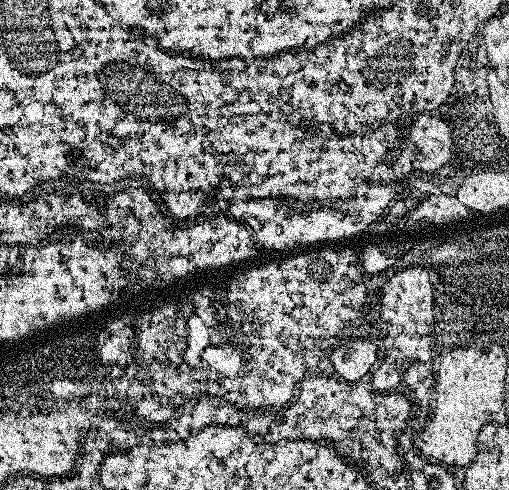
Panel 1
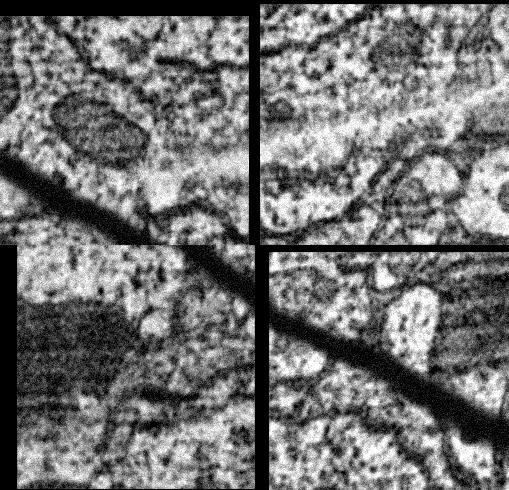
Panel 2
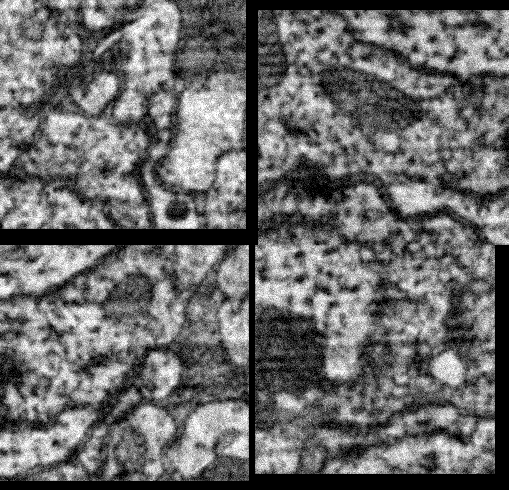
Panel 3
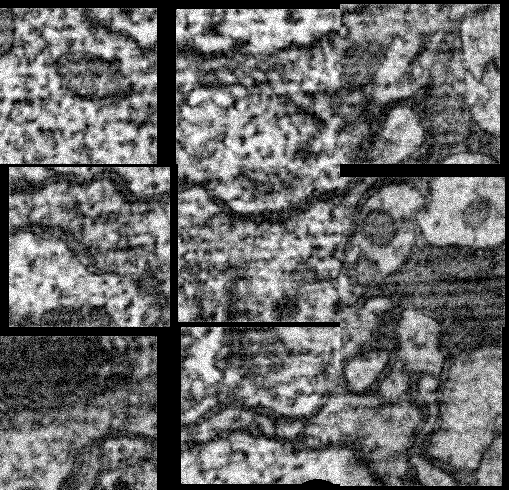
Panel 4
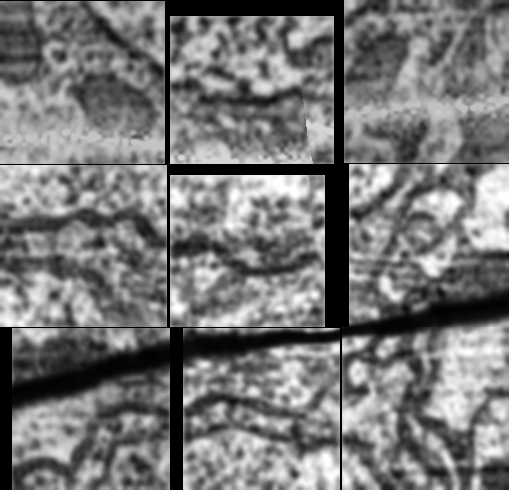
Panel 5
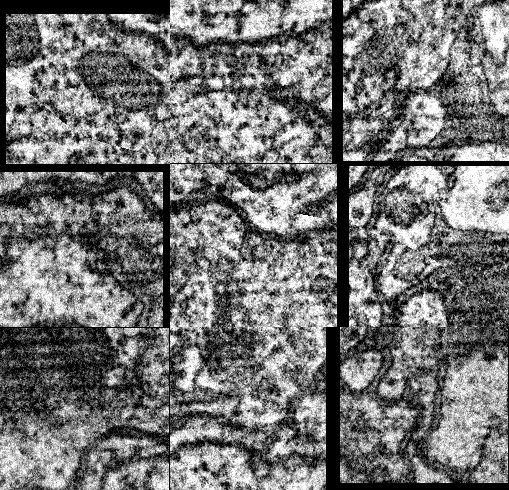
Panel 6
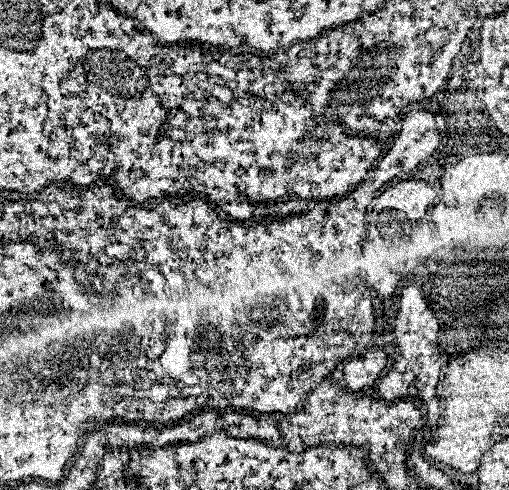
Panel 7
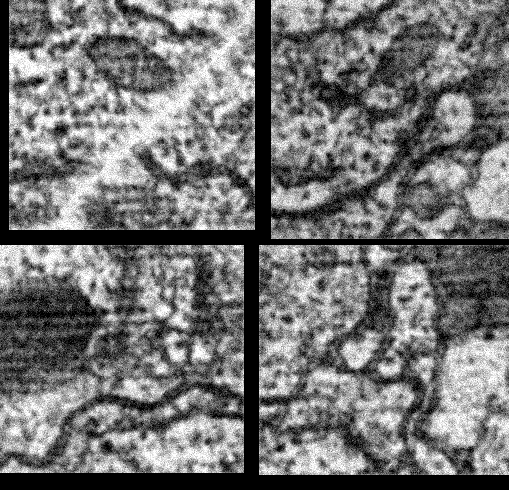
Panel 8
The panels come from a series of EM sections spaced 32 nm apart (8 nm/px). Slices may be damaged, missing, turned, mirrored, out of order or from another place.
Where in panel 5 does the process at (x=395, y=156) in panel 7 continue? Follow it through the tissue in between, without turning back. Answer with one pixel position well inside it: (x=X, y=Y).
(x=444, y=136)

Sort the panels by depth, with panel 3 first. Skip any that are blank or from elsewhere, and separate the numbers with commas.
3, 2, 1, 6, 8, 4, 5, 7

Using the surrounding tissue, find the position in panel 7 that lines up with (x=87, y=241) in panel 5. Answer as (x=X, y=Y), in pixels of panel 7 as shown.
(x=65, y=208)

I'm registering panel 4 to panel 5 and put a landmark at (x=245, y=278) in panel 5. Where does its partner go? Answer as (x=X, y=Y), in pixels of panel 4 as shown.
(x=232, y=220)

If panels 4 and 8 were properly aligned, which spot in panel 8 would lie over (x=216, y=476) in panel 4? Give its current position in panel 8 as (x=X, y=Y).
(x=180, y=456)

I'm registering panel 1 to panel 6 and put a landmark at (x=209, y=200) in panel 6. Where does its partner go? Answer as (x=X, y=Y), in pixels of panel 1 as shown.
(x=217, y=216)

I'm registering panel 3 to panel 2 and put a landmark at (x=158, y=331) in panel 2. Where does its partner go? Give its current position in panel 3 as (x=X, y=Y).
(x=343, y=372)

